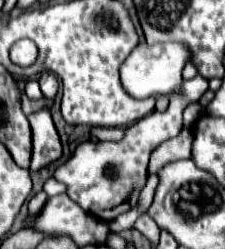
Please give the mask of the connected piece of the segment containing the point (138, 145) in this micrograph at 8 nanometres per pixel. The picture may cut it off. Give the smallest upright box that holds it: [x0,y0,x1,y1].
[55,75,209,222]

